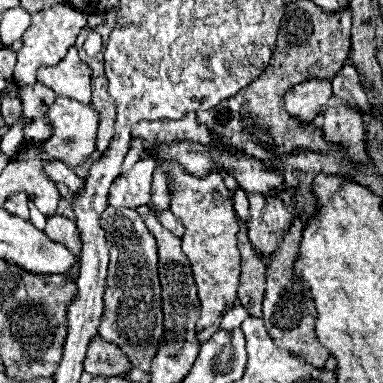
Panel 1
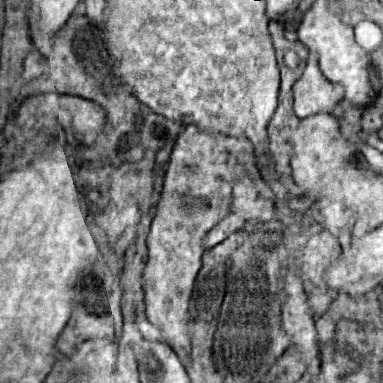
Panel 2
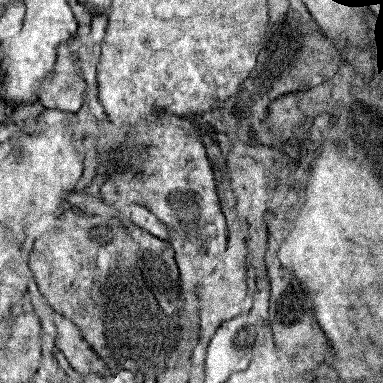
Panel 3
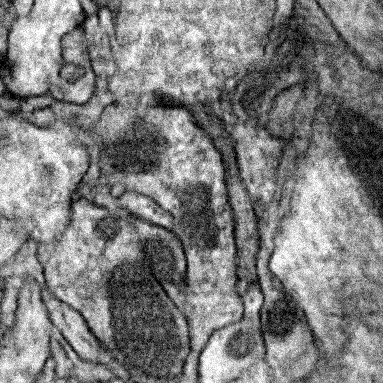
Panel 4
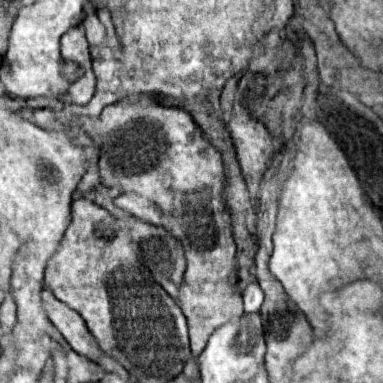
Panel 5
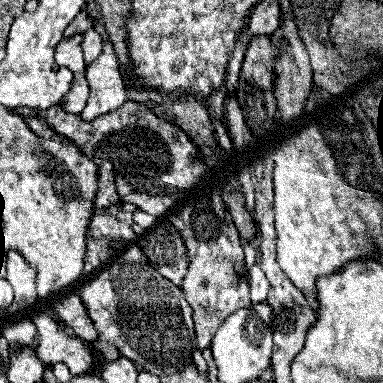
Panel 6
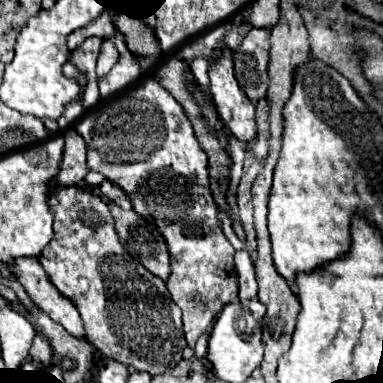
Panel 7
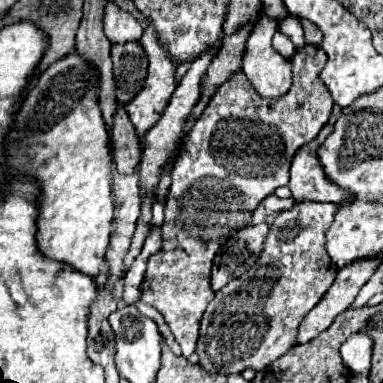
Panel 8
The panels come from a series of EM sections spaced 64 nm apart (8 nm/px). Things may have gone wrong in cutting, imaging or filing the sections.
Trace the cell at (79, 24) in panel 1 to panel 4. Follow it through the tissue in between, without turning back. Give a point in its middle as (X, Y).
(35, 56)

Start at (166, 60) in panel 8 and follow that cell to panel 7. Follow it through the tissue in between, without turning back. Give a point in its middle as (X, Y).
(236, 111)

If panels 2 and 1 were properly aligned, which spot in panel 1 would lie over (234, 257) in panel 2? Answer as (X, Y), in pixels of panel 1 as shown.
(149, 242)

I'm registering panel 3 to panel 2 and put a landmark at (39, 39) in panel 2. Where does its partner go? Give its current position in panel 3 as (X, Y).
(334, 63)

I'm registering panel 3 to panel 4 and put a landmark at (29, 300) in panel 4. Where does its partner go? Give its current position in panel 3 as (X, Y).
(21, 309)

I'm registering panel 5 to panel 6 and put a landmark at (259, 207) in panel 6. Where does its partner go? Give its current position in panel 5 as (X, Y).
(259, 225)

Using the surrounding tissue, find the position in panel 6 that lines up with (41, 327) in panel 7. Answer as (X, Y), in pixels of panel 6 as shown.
(48, 322)

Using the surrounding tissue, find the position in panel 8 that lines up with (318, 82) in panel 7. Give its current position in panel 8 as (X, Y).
(61, 89)

